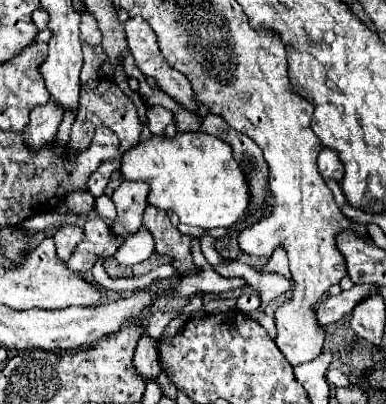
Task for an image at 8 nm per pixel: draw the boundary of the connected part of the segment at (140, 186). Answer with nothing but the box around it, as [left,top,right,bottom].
[112,180,148,236]

